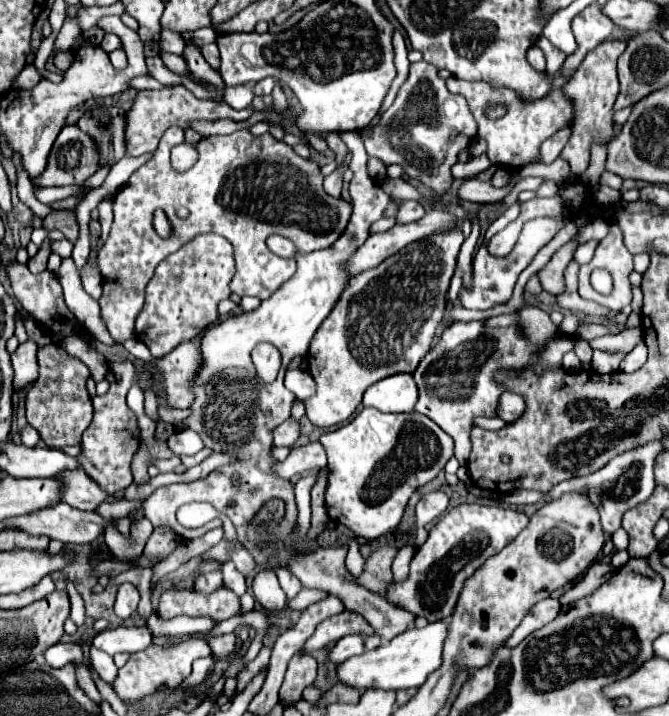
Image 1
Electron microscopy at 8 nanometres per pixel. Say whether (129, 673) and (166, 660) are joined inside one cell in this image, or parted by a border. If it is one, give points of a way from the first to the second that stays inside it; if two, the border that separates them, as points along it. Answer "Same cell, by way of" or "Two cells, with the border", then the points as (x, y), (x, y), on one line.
Same cell, by way of (149, 669)

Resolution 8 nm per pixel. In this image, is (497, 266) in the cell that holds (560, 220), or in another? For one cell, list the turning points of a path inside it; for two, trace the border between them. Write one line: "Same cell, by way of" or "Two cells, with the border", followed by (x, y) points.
Same cell, by way of (501, 263)

